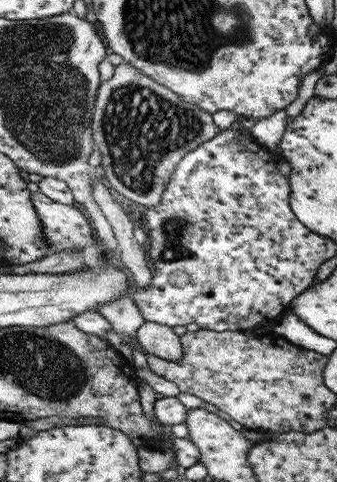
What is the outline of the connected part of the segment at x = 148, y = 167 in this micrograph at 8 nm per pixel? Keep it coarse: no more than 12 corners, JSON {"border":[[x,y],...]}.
{"border":[[120,64],[92,135],[111,187],[160,204],[185,155],[228,130]]}

